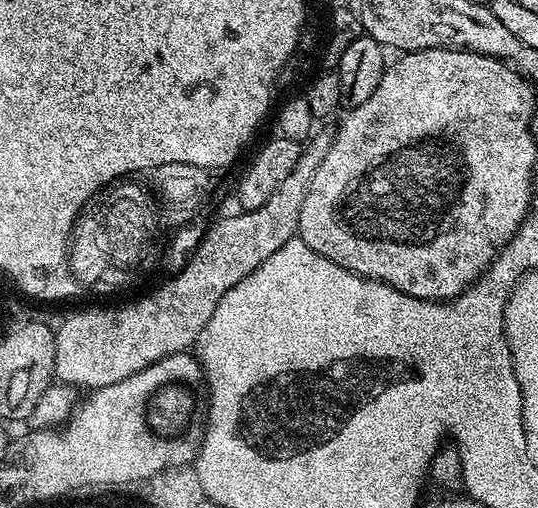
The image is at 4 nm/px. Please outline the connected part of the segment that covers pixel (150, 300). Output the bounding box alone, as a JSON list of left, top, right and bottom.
[55,133,333,391]

